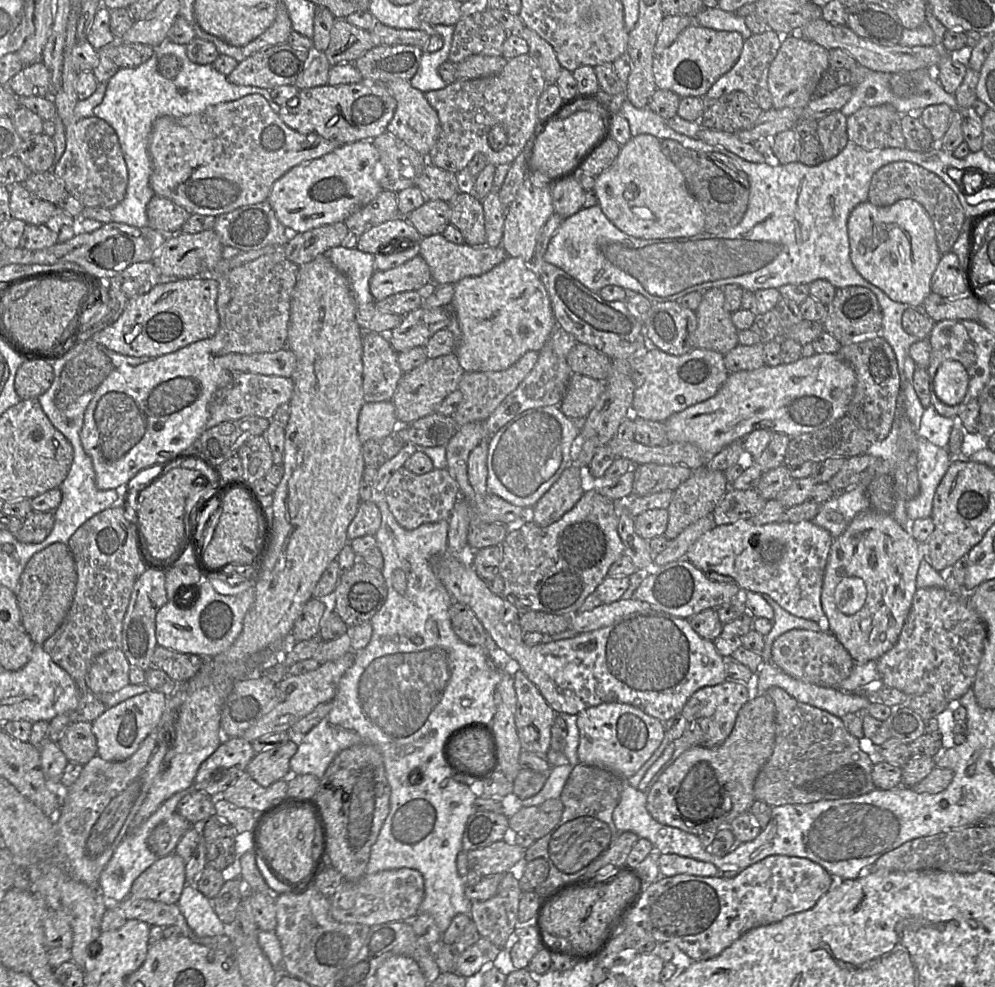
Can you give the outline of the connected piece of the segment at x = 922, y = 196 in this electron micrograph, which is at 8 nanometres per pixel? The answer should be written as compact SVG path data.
M895 161L882 166L873 174L868 201L877 206L889 206L901 199L913 199L925 208L933 221L941 255L952 251L966 219L955 192L935 173L909 161Z

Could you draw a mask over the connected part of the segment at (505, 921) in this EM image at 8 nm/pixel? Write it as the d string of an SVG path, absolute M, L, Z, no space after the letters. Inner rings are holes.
M502 875L496 894L485 901L472 901L470 918L480 937L503 948L517 926L522 890L514 875Z

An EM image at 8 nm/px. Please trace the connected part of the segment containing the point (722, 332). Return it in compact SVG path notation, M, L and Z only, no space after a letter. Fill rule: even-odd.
M710 288L703 292L702 300L694 311L697 327L691 335L693 348L702 348L726 354L738 343L738 329L725 307L721 288Z

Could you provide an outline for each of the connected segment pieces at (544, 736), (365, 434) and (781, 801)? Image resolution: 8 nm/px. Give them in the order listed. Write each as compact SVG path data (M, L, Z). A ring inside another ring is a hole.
M521 669L514 672L514 688L517 695L515 725L522 750L545 757L557 714Z
M391 401L365 402L361 407L358 417L358 438L361 443L367 440L380 442L386 436L394 432L399 426L396 417L395 407Z
M771 687L765 693L775 704L775 742L771 757L761 768L754 782L755 799L774 807L854 798L876 789L872 779L874 763L869 754L861 748L860 740L847 730L842 718L797 701L779 687Z

